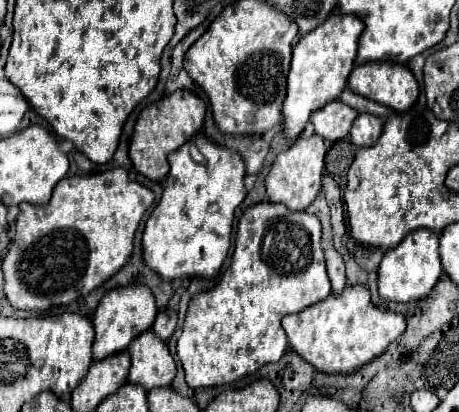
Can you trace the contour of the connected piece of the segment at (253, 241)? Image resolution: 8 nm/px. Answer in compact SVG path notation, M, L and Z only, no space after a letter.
M269 201L245 209L237 227L231 267L223 273L217 287L197 293L187 309L183 333L177 341L177 355L181 359L187 385L193 389L227 385L245 377L247 373L257 371L265 363L279 361L287 347L285 333L281 331L281 317L287 313L299 313L329 295L331 283L321 251L319 219L305 211L289 211L285 205L275 205Z

